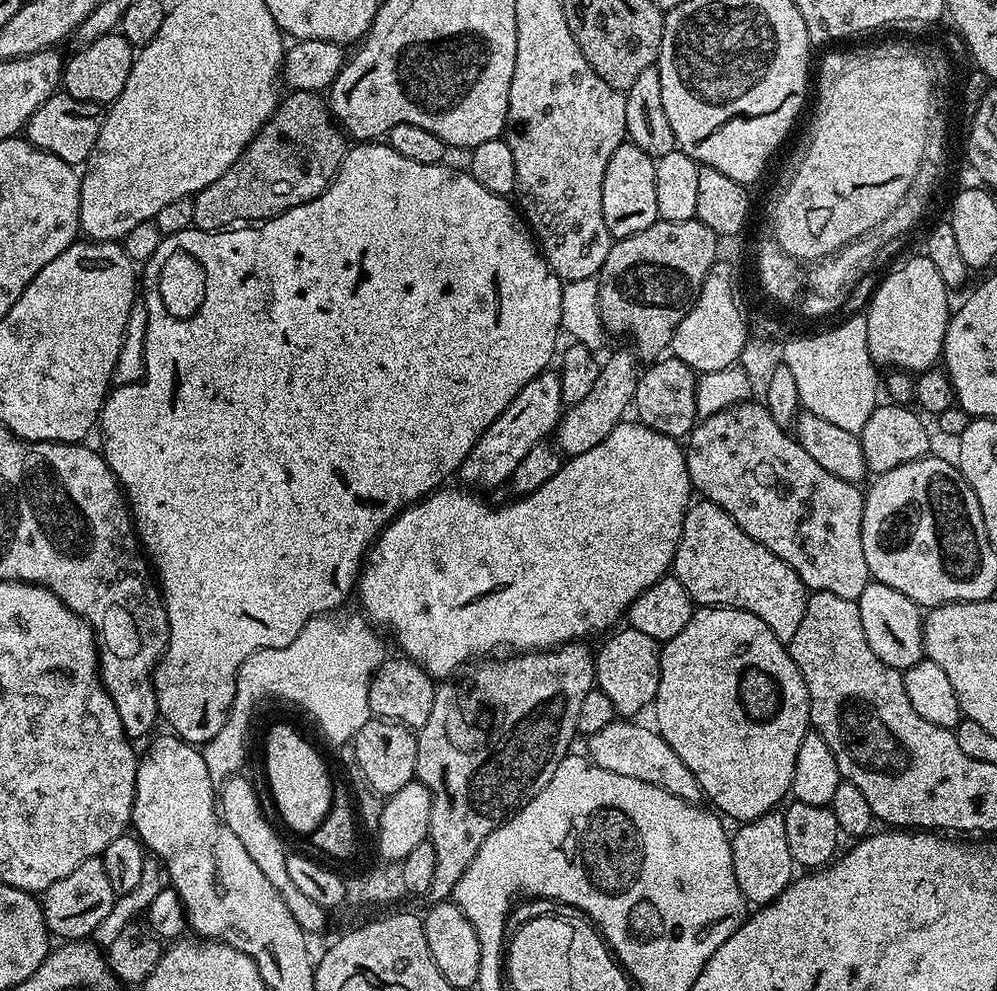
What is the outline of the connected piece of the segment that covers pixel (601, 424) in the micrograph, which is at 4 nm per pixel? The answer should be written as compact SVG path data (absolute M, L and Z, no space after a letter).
M632 350L616 352L608 361L605 359L590 394L586 394L582 402L569 404L563 409L554 436L565 457L571 458L586 454L586 450L594 450L594 446L598 446L598 442L602 442L602 438L606 438L606 434L610 434L610 430L614 430L614 426L621 424L627 417L624 415L630 412L636 398L636 360L638 361L637 353Z

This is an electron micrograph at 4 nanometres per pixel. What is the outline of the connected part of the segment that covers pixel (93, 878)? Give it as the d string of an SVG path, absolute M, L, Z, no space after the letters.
M100 856L86 858L66 878L58 878L42 894L44 921L53 937L61 936L64 942L82 940L93 935L95 928L102 921L110 908L114 906L117 894L110 887L110 878L106 875L106 866Z

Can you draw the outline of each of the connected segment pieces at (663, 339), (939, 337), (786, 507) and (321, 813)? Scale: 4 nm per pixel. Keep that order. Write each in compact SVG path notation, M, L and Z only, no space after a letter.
M657 219L655 224L646 226L646 230L627 236L625 240L616 240L598 273L598 306L605 333L621 332L636 343L635 351L641 357L659 357L663 353L660 351L663 348L665 351L671 345L674 330L700 295L700 288L708 277L708 271L718 259L716 243L716 233L698 219L686 222Z
M917 254L913 260L905 262L901 268L896 268L880 285L876 288L876 293L872 296L872 301L868 304L868 312L866 311L866 342L870 346L870 358L884 370L899 370L904 374L919 374L925 372L927 368L933 367L941 359L944 350L944 339L946 338L946 330L948 329L948 322L950 319L950 307L948 308L948 296L950 290L942 282L942 277L938 274L938 269L934 267L934 262L930 262L927 256Z
M760 402L752 403L731 404L730 407L724 408L718 414L703 417L692 429L686 440L686 455L688 457L688 473L692 479L693 489L703 499L716 504L722 510L726 510L726 514L730 514L730 518L734 518L734 522L738 522L740 529L746 534L750 534L750 538L754 538L762 546L766 546L766 550L778 554L778 558L782 558L782 562L786 562L786 566L790 566L790 570L794 570L794 574L798 574L798 578L802 578L805 588L812 592L838 594L838 598L859 600L862 590L866 590L866 586L870 583L866 554L862 554L864 492L857 485L846 482L842 478L830 474L830 470L818 466L818 462L814 462L814 458L810 458L810 454L806 454L806 450L802 450L802 446L796 441L795 435L789 434L782 426L778 426L778 422L774 422L774 418L770 418L770 410L767 406Z
M276 724L264 740L264 772L276 803L276 812L292 832L311 834L327 819L332 808L334 781L320 752L288 724Z

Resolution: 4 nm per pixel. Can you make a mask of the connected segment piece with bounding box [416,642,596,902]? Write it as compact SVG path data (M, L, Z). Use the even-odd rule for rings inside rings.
M573 642L547 650L524 650L519 654L509 655L512 656L509 660L500 660L497 664L491 664L488 661L491 659L484 658L479 662L473 663L467 669L467 672L469 671L468 676L460 674L455 678L448 678L436 684L434 706L430 710L430 718L426 718L426 726L422 726L416 732L416 745L418 746L416 779L424 784L426 790L432 795L432 809L430 810L427 839L434 846L434 854L436 855L434 882L430 893L433 901L439 902L451 897L458 878L468 869L474 854L478 854L482 842L486 842L486 838L492 831L505 824L515 812L519 812L525 804L531 802L543 790L546 782L550 782L550 778L554 778L554 770L558 770L558 762L562 762L565 756L569 755L571 748L568 747L571 746L572 739L577 739L578 736L576 731L578 709L581 708L586 694L590 694L590 690L596 682L594 652L593 649L588 649L586 645L587 643L584 642Z

